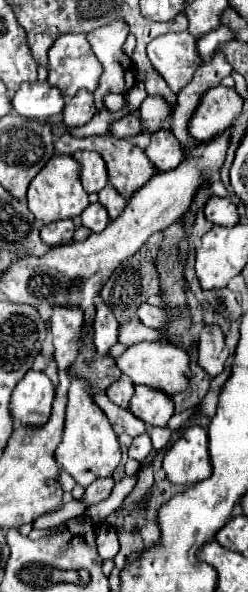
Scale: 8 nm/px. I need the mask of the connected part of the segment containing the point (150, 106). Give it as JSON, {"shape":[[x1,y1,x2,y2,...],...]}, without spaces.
{"shape":[[147,97,139,109,139,115,145,123,145,133,153,133,161,129,161,121,169,115,169,105,163,101,163,97]]}

